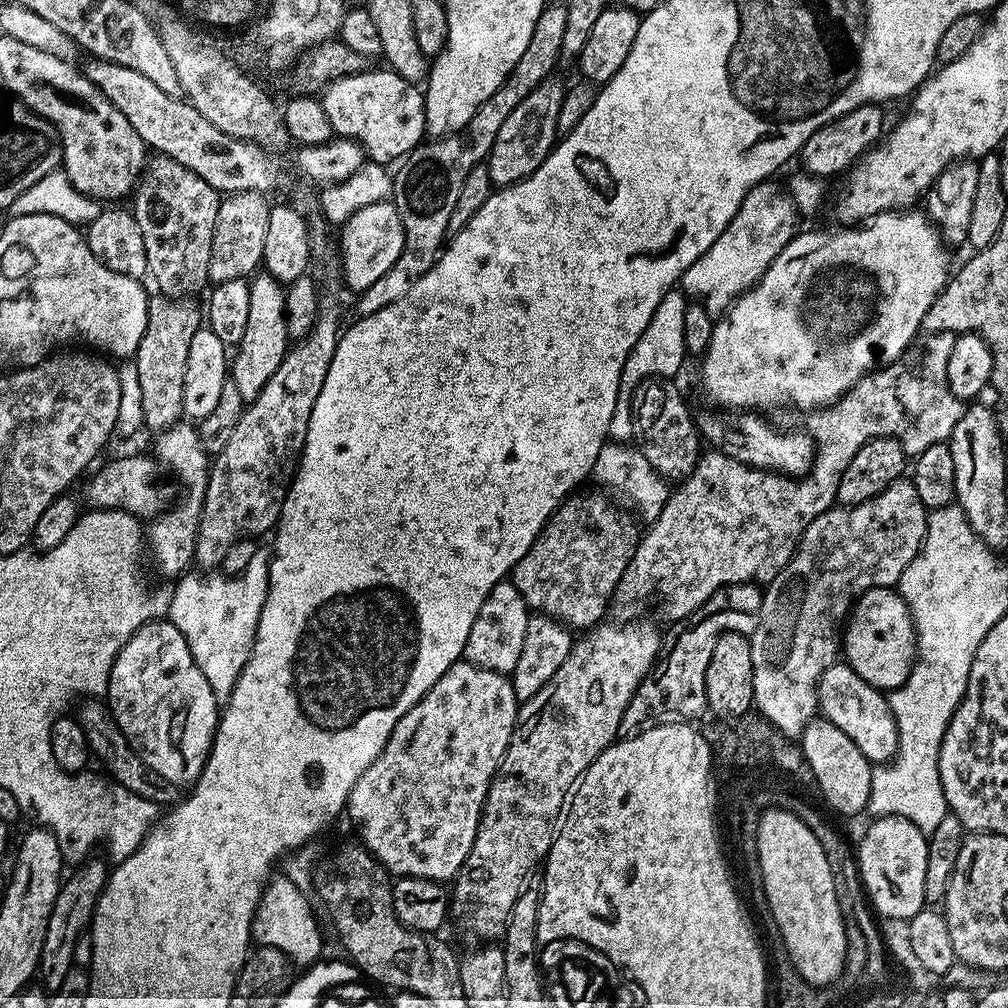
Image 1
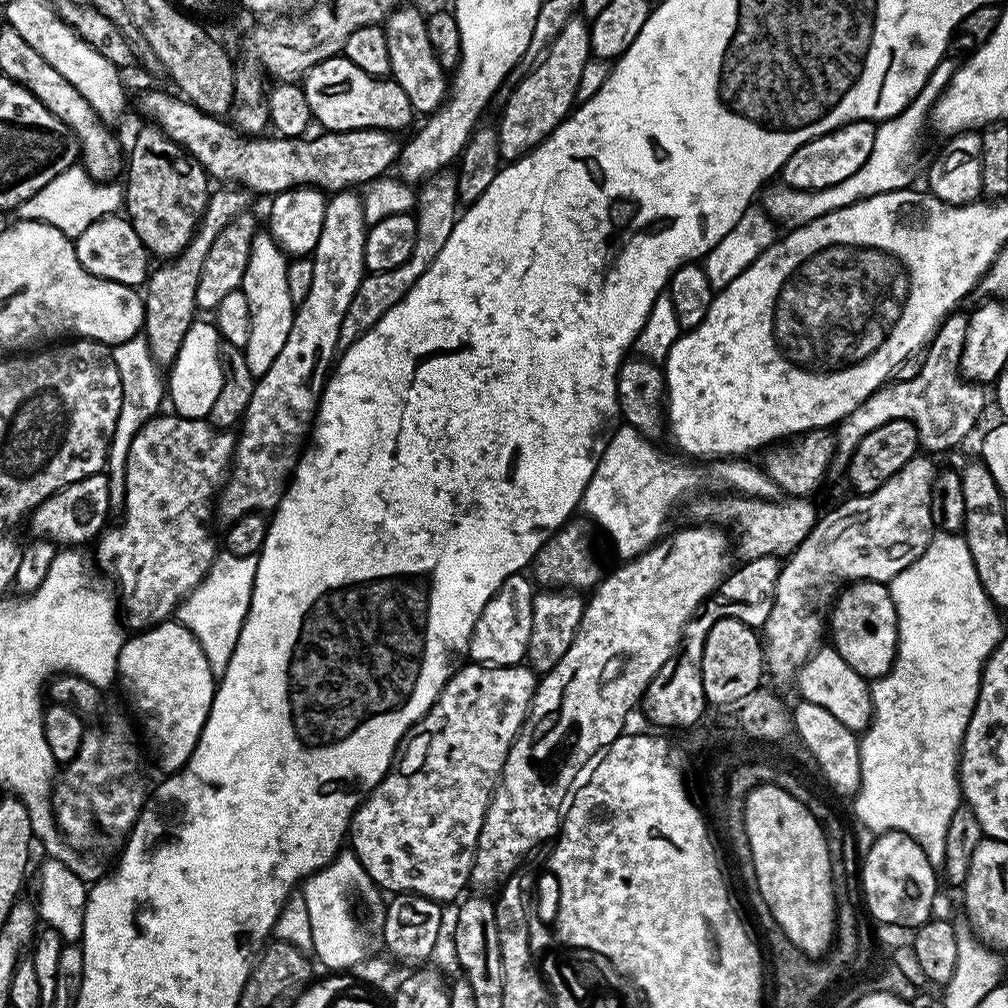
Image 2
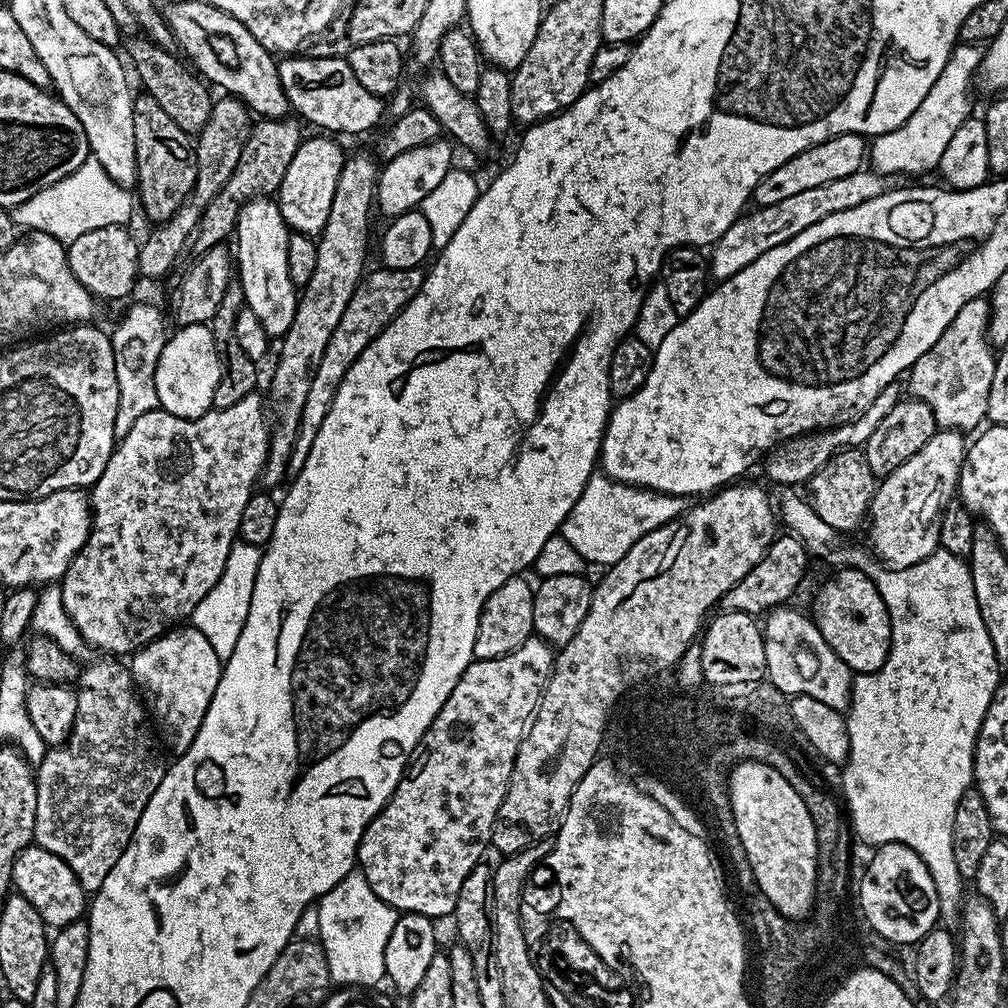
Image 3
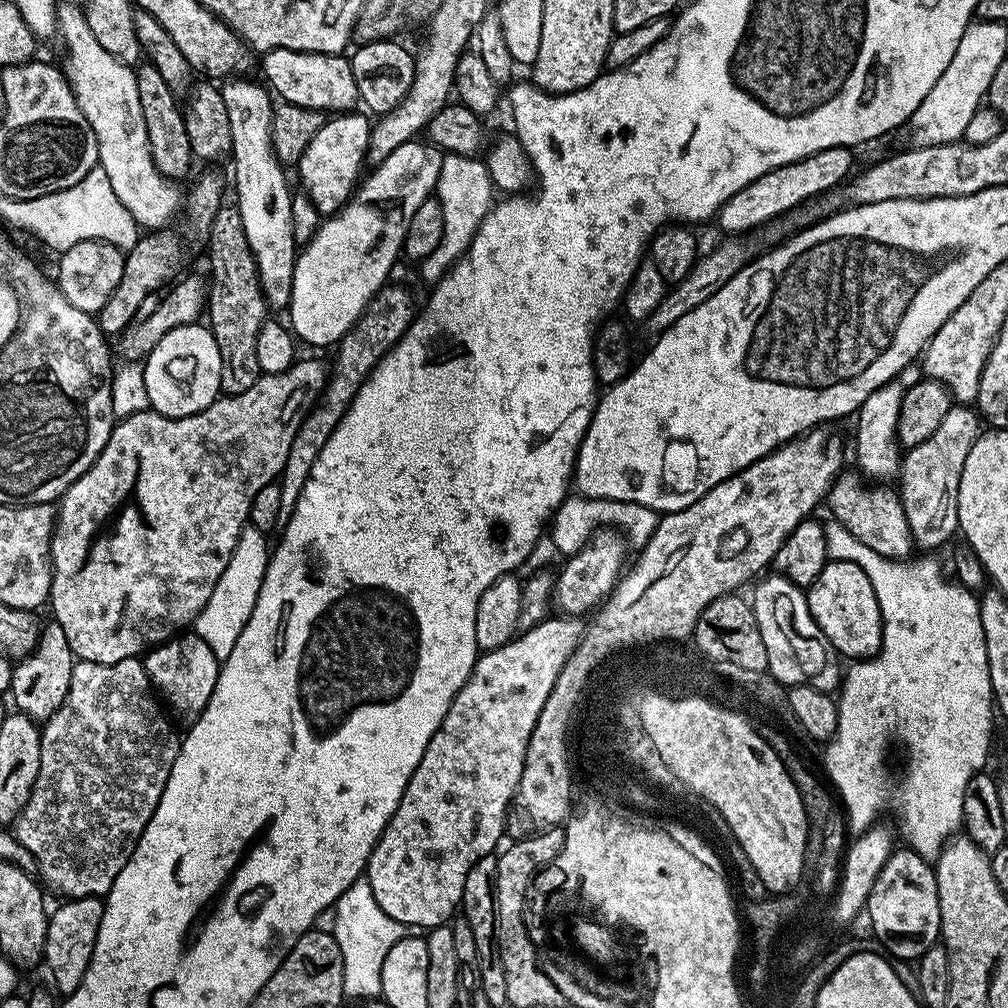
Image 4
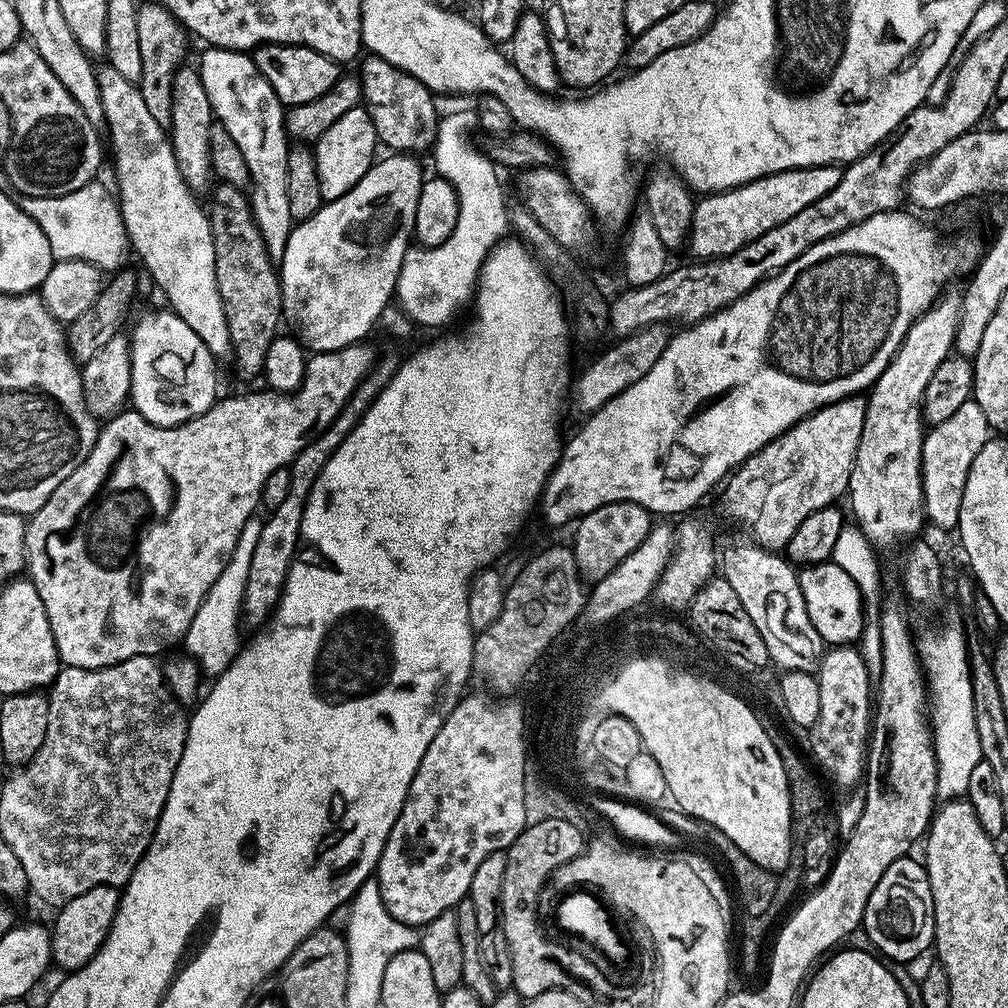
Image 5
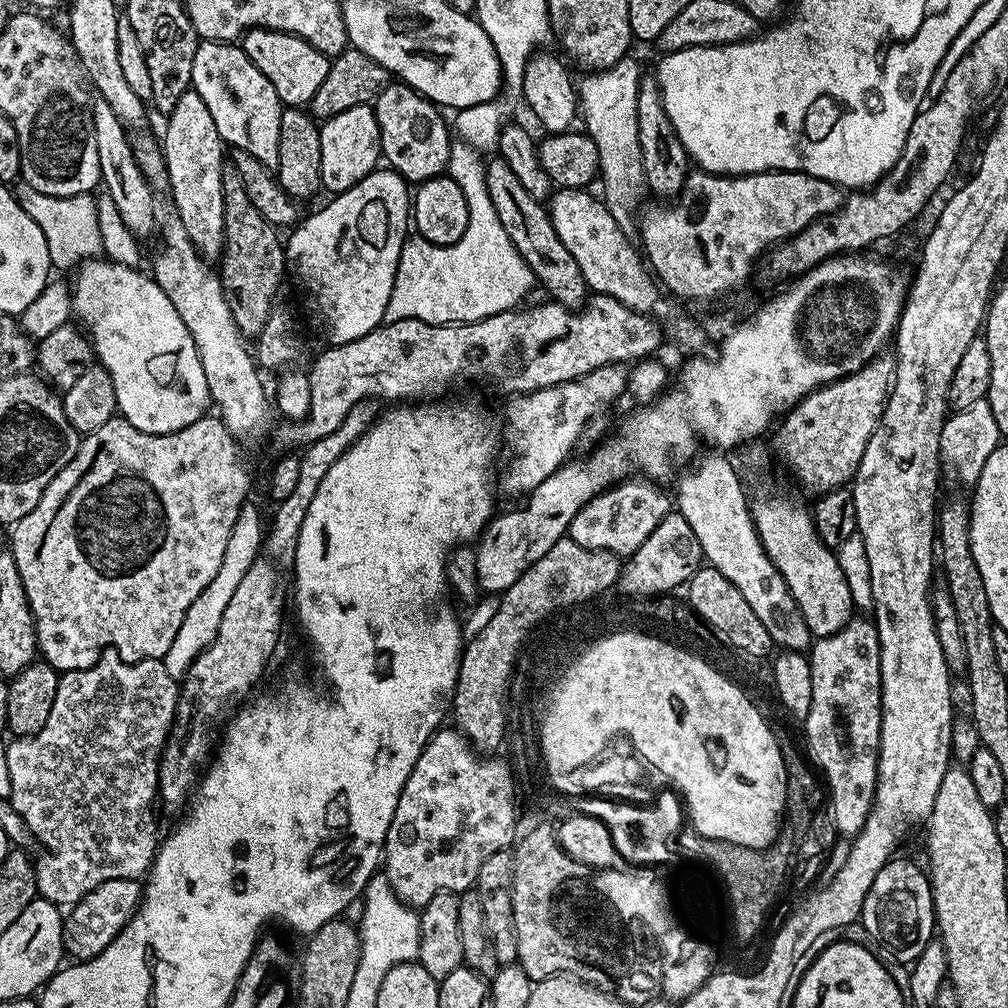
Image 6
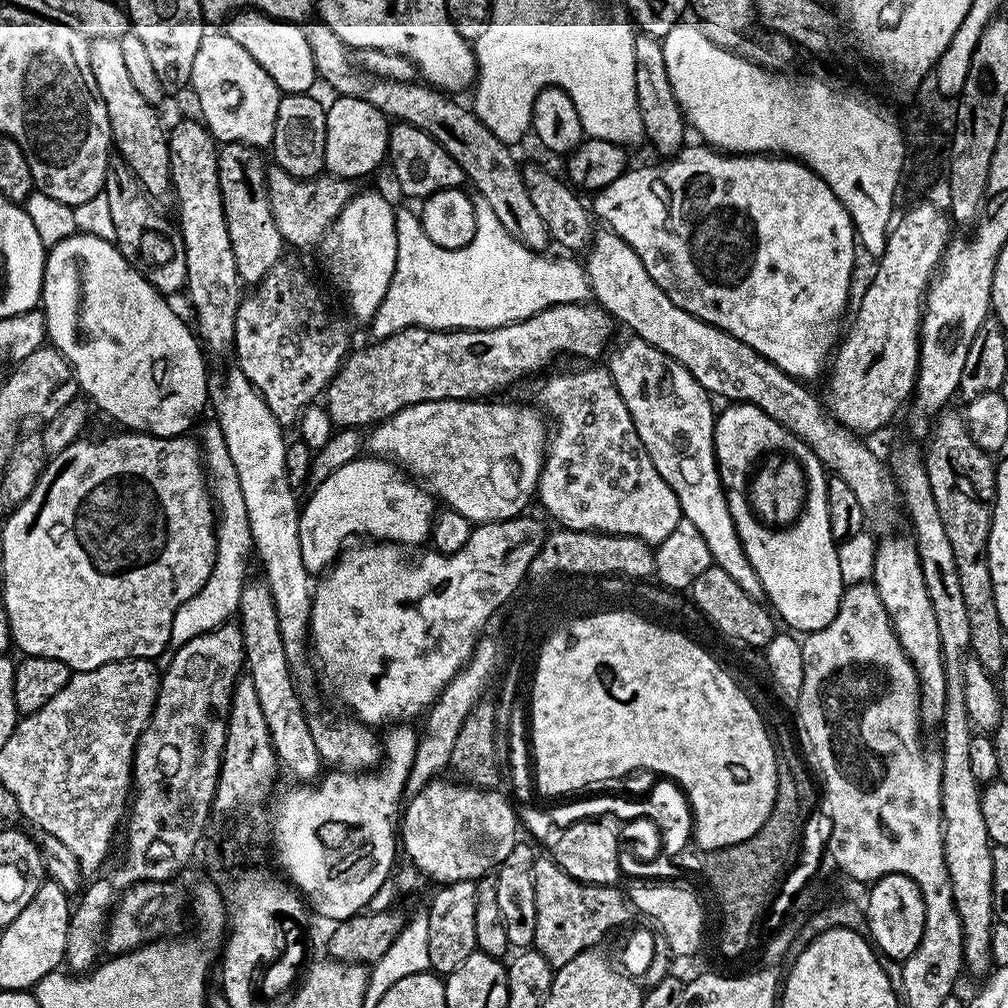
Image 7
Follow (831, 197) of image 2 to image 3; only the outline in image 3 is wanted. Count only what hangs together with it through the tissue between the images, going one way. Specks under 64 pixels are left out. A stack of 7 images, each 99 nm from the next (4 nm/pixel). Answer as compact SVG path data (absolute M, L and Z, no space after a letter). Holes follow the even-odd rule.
M963 42L956 45L946 66L942 68L942 73L931 87L930 93L926 94L926 98L907 122L884 135L873 137L868 155L871 167L883 176L922 174L937 169L947 143L953 138L962 122L971 117L968 92L982 60L983 53L977 45Z

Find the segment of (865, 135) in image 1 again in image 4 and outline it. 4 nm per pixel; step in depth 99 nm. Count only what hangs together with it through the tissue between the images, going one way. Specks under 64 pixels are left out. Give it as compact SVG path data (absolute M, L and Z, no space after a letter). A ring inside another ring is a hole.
M848 146L818 150L798 162L762 174L762 178L738 190L734 198L730 198L722 205L718 213L718 221L720 220L721 226L728 231L725 233L748 234L767 224L769 220L784 215L785 212L799 209L805 202L821 196L831 188L843 185L849 179L853 171L851 170L852 152L853 149Z

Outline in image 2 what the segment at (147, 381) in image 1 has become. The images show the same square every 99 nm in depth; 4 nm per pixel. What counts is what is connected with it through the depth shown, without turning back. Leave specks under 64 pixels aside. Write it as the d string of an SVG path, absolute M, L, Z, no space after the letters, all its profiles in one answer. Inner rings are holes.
M220 186L209 195L206 210L198 222L196 232L190 238L186 250L177 256L161 263L161 268L153 267L143 289L144 297L144 326L142 335L149 344L150 354L159 366L171 366L174 358L178 358L178 350L182 350L182 338L186 338L186 330L190 330L192 321L197 319L198 309L195 294L198 280L201 277L202 266L214 243L214 238L226 226L239 216L249 211L248 203L254 200L253 193L243 186Z

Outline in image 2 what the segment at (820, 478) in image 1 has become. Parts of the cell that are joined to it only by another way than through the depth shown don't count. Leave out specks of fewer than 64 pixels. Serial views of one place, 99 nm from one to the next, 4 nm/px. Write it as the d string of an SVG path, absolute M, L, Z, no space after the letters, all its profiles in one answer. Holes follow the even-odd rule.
M953 314L944 321L936 330L936 335L930 341L930 347L927 349L928 357L924 360L924 365L920 368L920 373L913 380L900 380L889 382L874 393L858 410L854 410L845 420L841 420L835 429L836 438L836 460L847 462L854 454L858 442L870 434L870 430L878 430L886 422L895 420L908 420L918 430L920 443L929 453L944 452L947 448L956 448L972 431L976 428L976 423L980 420L980 415L984 412L984 392L985 389L979 384L973 384L972 381L964 379L960 374L960 359L962 358L963 346L966 342L966 330L968 326L968 316L962 314ZM724 494L719 498L701 500L704 501L696 508L697 514L704 519L701 521L736 524L737 530L740 531L741 561L763 556L787 557L796 551L797 546L806 538L806 534L810 534L818 519L818 511L816 512L815 506L812 505L813 501L808 498L762 500L739 494Z

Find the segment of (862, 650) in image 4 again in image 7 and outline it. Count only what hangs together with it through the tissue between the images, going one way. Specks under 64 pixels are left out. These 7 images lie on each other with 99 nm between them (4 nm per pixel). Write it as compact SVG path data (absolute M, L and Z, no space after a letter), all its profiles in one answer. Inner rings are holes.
M732 402L727 407L724 413L721 411L716 417L714 446L724 497L736 533L740 536L740 544L746 550L746 558L750 558L750 566L754 566L758 574L764 596L775 615L781 621L784 619L789 629L800 634L822 630L834 622L846 587L842 570L838 570L838 544L832 539L830 530L829 473L806 441L776 422L758 406Z

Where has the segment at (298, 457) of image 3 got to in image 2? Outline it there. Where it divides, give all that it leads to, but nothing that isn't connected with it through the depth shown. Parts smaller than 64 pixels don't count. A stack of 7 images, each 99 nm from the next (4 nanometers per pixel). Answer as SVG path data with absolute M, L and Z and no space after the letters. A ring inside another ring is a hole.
M451 171L437 172L435 176L428 177L419 185L415 193L414 215L416 233L414 250L410 258L406 258L402 266L394 266L394 270L382 270L365 275L364 281L360 283L354 298L350 301L350 307L346 310L346 318L342 318L341 349L349 348L355 340L362 338L362 334L366 334L366 330L370 330L370 326L374 326L378 318L382 318L382 314L390 310L390 306L397 304L408 293L410 286L414 286L414 282L418 282L418 278L422 278L422 274L430 270L430 262L434 262L442 246L446 246L446 238L450 238L450 230L454 230L458 219L456 177Z

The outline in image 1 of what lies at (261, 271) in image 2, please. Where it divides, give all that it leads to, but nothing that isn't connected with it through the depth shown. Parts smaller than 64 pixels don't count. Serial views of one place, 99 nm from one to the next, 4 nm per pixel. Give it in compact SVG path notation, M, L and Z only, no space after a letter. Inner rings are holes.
M267 274L253 275L249 283L249 292L250 312L245 334L242 335L240 343L235 345L234 355L230 360L230 378L234 386L238 386L245 402L251 402L260 393L262 386L270 382L270 374L278 370L290 347L284 317L285 289L280 281Z

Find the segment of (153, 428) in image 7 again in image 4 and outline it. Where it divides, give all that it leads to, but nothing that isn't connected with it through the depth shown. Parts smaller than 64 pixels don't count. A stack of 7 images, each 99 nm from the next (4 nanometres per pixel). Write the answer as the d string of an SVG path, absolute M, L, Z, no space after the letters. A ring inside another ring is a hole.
M200 322L167 332L148 353L142 369L151 411L164 416L193 416L221 395L218 342L214 342L211 328Z

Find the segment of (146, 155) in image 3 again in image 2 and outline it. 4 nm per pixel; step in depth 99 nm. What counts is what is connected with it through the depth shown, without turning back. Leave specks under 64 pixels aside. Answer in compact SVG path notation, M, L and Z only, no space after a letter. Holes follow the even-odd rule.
M147 126L132 140L132 153L126 156L126 176L128 172L128 184L123 185L124 202L126 209L126 219L134 226L138 233L138 238L148 247L149 253L153 257L161 256L161 261L167 261L177 256L190 242L190 238L196 232L198 222L206 210L206 202L210 195L210 177L204 171L193 156L188 155L188 151L180 148L171 140L161 128Z

